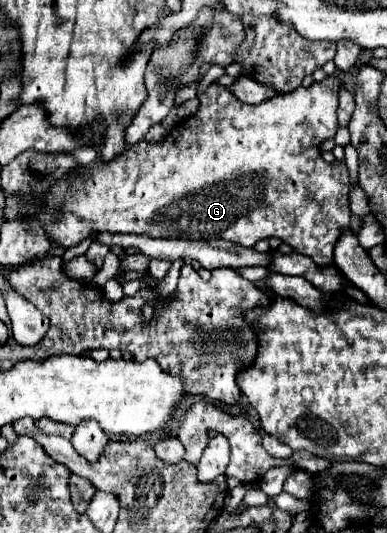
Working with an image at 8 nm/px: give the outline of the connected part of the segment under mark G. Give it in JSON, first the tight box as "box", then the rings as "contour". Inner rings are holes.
{"box":[35,76,349,266],"contour":[[[327,76],[309,88],[299,86],[289,94],[277,94],[271,102],[249,106],[233,98],[229,88],[211,84],[199,96],[199,110],[185,122],[177,122],[169,140],[151,144],[141,140],[125,158],[117,158],[113,166],[101,170],[101,160],[89,168],[81,168],[81,182],[73,190],[73,198],[65,202],[61,222],[53,226],[49,218],[35,214],[45,226],[51,242],[71,248],[91,232],[111,234],[145,234],[149,238],[185,238],[215,240],[223,238],[253,248],[259,240],[279,238],[297,252],[313,258],[317,266],[333,264],[333,246],[343,228],[349,228],[349,172],[343,162],[327,164],[321,158],[321,144],[333,138],[337,124],[341,78]],[[93,170],[93,178],[85,182],[85,174]]]}

